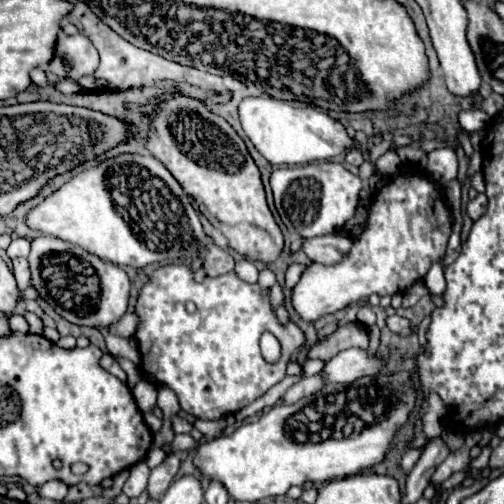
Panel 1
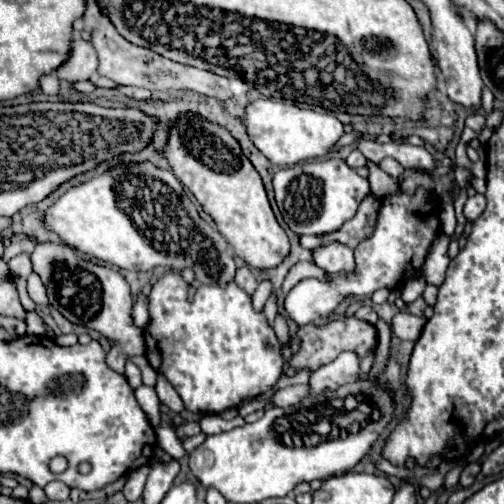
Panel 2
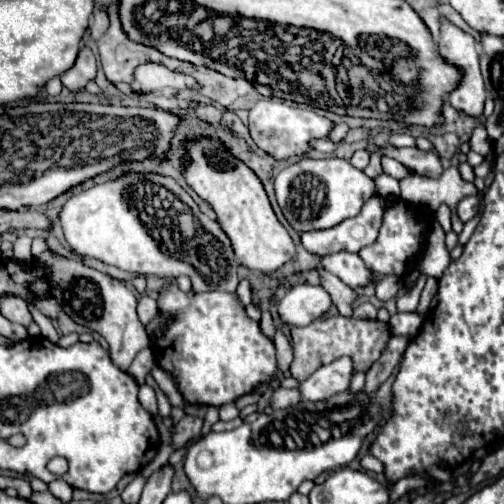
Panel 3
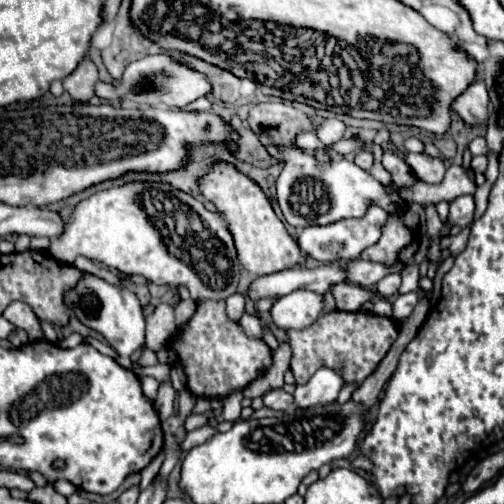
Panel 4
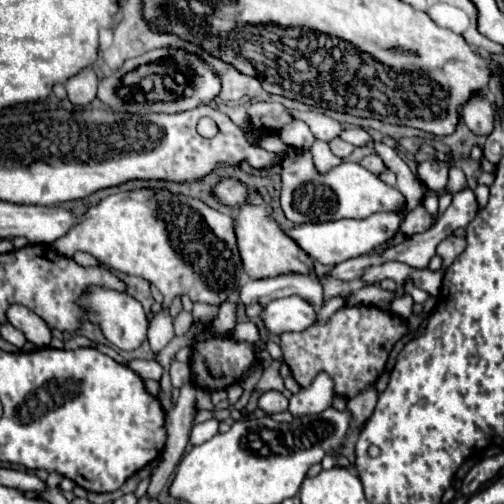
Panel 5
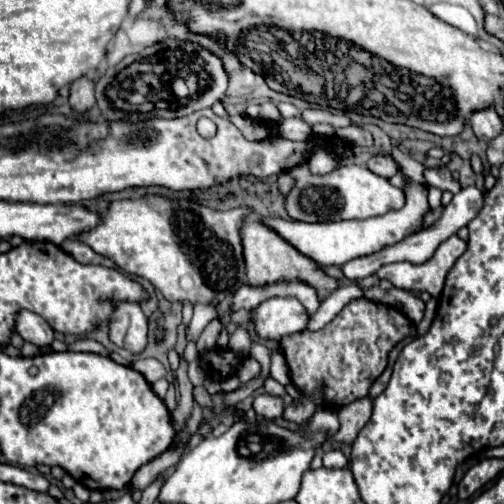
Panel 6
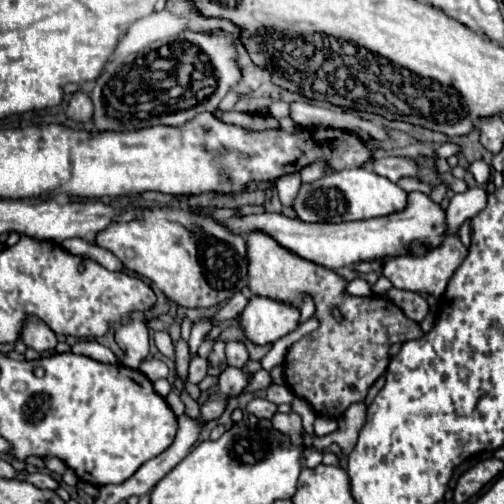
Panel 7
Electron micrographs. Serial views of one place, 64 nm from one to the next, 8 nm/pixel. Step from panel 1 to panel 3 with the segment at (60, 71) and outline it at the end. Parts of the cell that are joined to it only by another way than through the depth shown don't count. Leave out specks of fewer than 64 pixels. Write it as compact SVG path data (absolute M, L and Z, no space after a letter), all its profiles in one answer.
M82 44L74 66L72 66L68 72L60 74L60 80L62 80L62 84L64 84L66 88L70 88L70 90L82 90L86 82L94 80L96 68L98 68L98 66L96 66L96 56L94 56L94 52L92 52L86 44Z

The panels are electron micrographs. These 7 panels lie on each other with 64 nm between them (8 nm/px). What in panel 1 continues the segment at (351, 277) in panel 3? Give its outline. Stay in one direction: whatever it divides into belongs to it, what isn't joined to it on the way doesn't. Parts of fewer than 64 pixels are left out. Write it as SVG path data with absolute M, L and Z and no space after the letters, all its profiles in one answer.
M338 232L338 234L308 238L308 240L304 240L302 250L312 262L334 264L350 250L350 246L352 246L352 238Z

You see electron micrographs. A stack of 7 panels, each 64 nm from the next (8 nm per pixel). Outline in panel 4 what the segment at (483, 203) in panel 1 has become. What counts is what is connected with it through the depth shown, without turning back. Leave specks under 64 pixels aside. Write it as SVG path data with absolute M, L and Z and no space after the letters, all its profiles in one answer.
M460 196L450 204L450 218L448 218L448 226L442 228L442 236L448 234L450 226L458 222L460 228L468 226L472 222L474 216L474 196Z

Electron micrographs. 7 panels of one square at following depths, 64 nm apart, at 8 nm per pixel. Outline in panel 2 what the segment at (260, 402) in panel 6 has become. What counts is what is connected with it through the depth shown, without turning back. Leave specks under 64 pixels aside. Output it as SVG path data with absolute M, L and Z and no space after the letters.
M294 384L294 386L288 386L288 388L282 388L274 394L274 404L280 406L280 408L286 408L286 406L292 406L292 404L298 404L302 398L310 396L310 388L308 384Z

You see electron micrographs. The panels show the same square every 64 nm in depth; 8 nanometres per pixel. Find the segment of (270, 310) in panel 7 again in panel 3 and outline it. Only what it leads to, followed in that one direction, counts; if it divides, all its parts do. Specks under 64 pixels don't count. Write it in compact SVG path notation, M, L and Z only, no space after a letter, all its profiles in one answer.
M296 284L280 300L278 312L282 322L292 326L308 326L312 320L324 316L332 306L330 294L322 286Z

